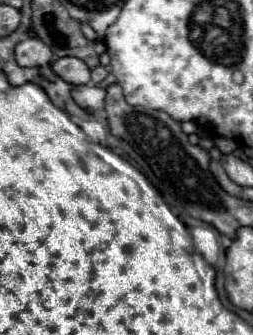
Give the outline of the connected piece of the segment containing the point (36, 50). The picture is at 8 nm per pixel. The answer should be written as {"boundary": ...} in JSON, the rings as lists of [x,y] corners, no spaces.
{"boundary":[[[30,36],[16,46],[16,62],[18,66],[50,66],[52,52],[42,40]]]}

